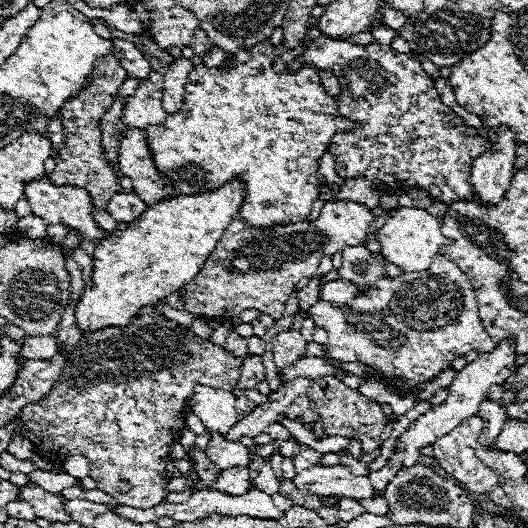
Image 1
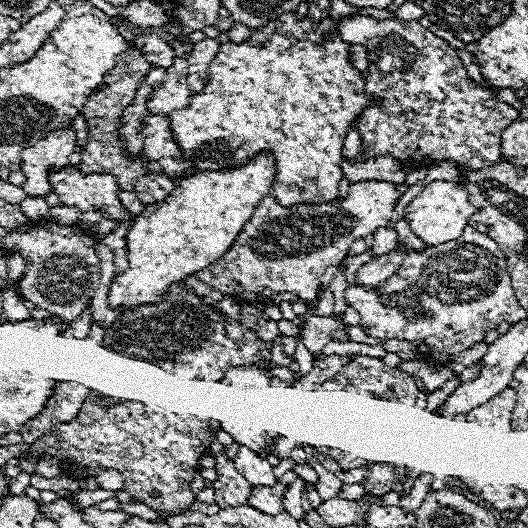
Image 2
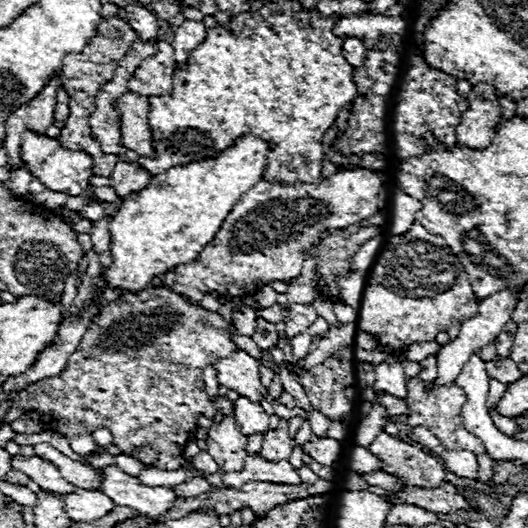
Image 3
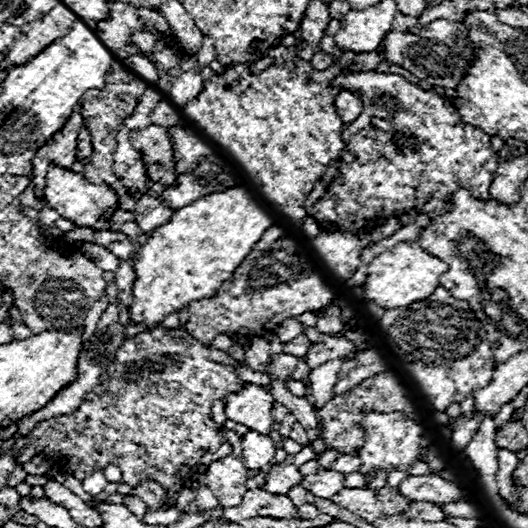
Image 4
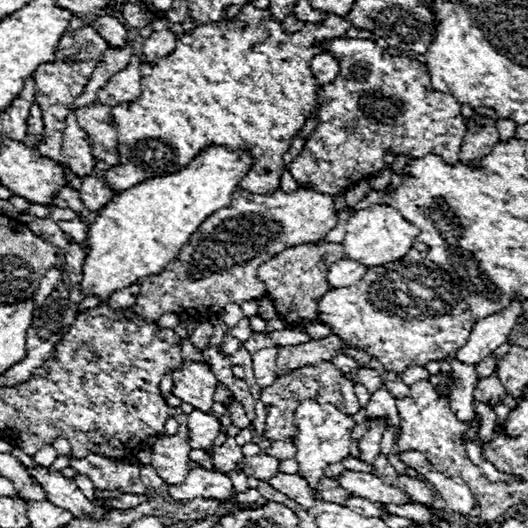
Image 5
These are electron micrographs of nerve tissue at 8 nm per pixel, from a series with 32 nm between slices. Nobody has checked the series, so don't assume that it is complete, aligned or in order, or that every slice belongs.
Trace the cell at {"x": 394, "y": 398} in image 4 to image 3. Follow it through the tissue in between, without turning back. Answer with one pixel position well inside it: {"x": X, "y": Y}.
{"x": 323, "y": 388}

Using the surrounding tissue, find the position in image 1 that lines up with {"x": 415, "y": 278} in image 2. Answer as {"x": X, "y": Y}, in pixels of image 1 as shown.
{"x": 385, "y": 301}

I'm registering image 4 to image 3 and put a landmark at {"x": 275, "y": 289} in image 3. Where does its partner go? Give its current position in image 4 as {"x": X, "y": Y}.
{"x": 300, "y": 322}

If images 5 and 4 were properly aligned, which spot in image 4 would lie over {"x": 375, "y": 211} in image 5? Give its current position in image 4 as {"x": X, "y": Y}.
{"x": 400, "y": 250}

